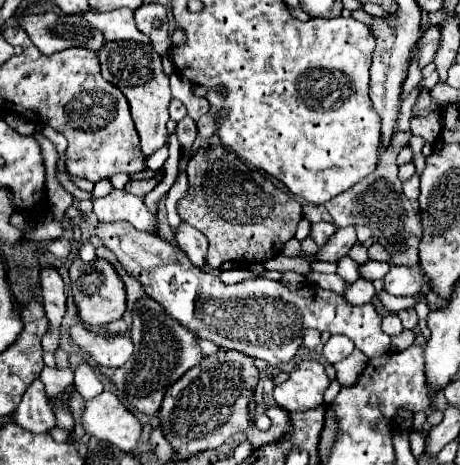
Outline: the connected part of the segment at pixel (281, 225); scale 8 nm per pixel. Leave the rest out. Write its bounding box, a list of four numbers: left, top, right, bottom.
[177,145,303,269]

